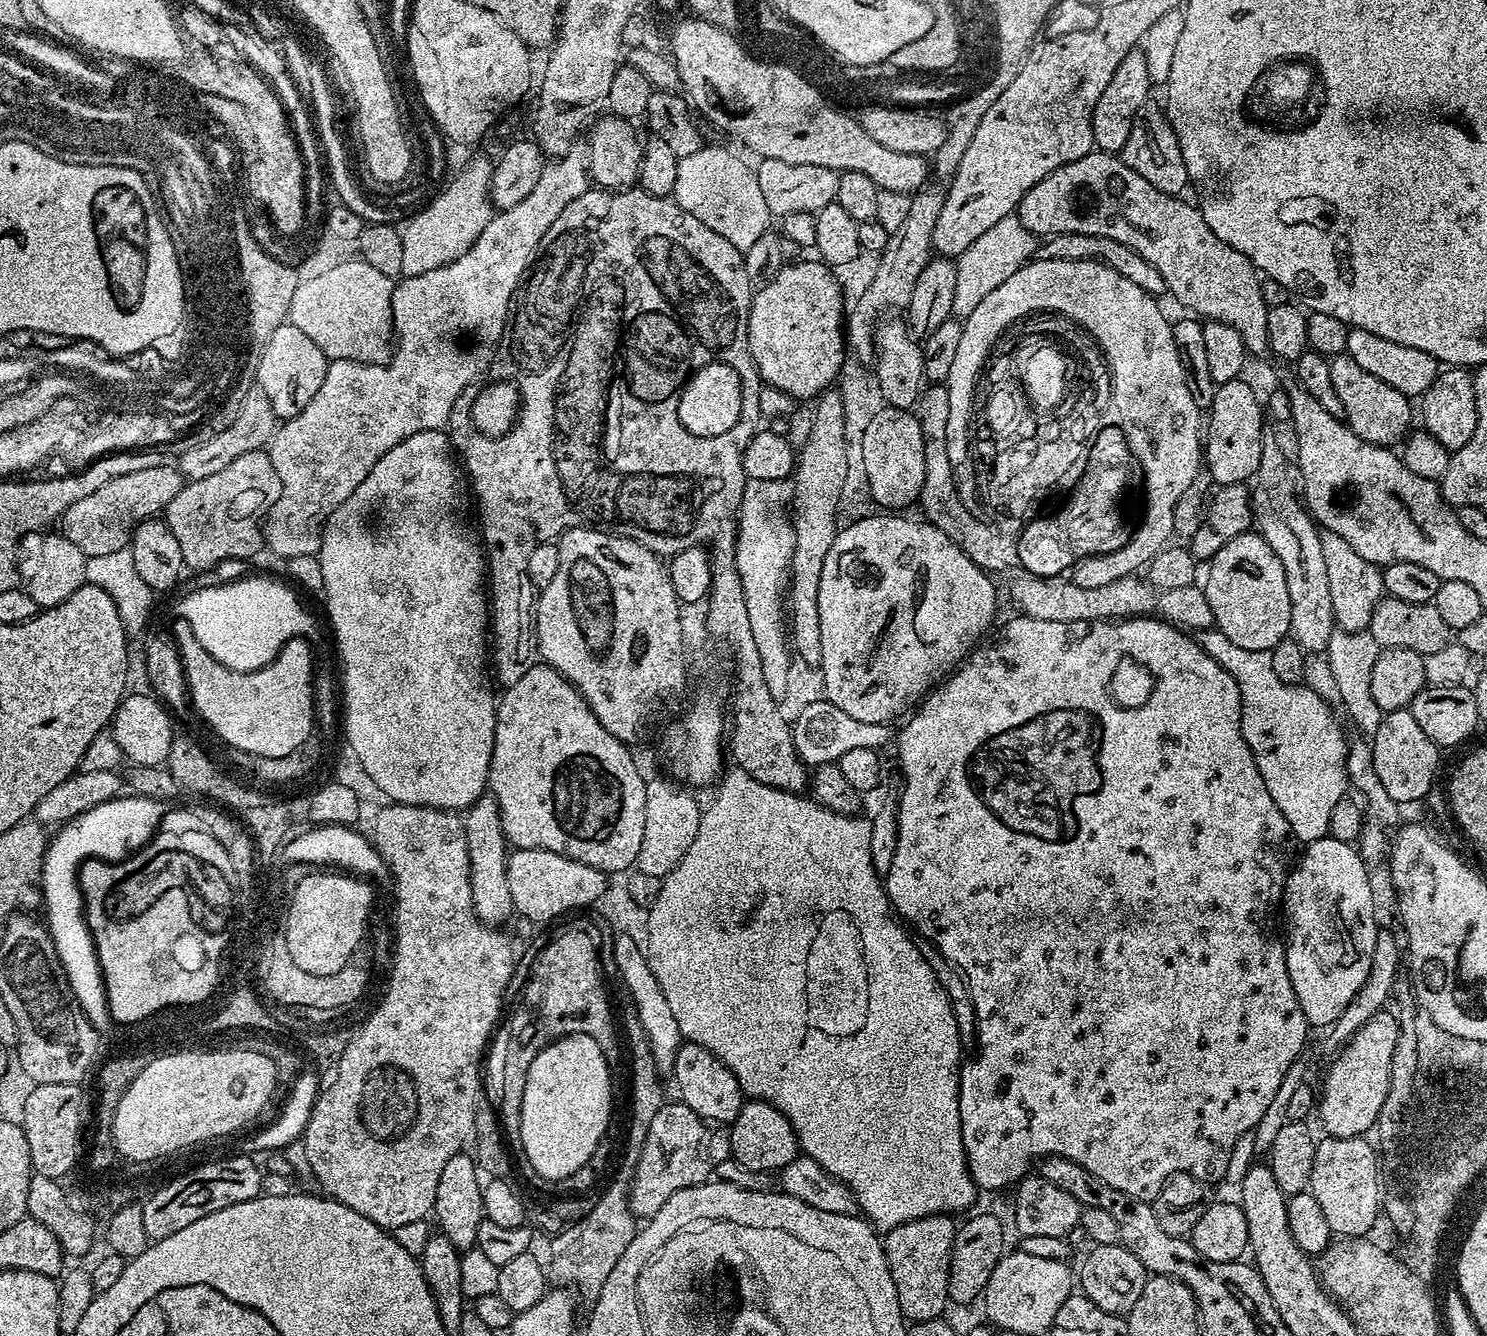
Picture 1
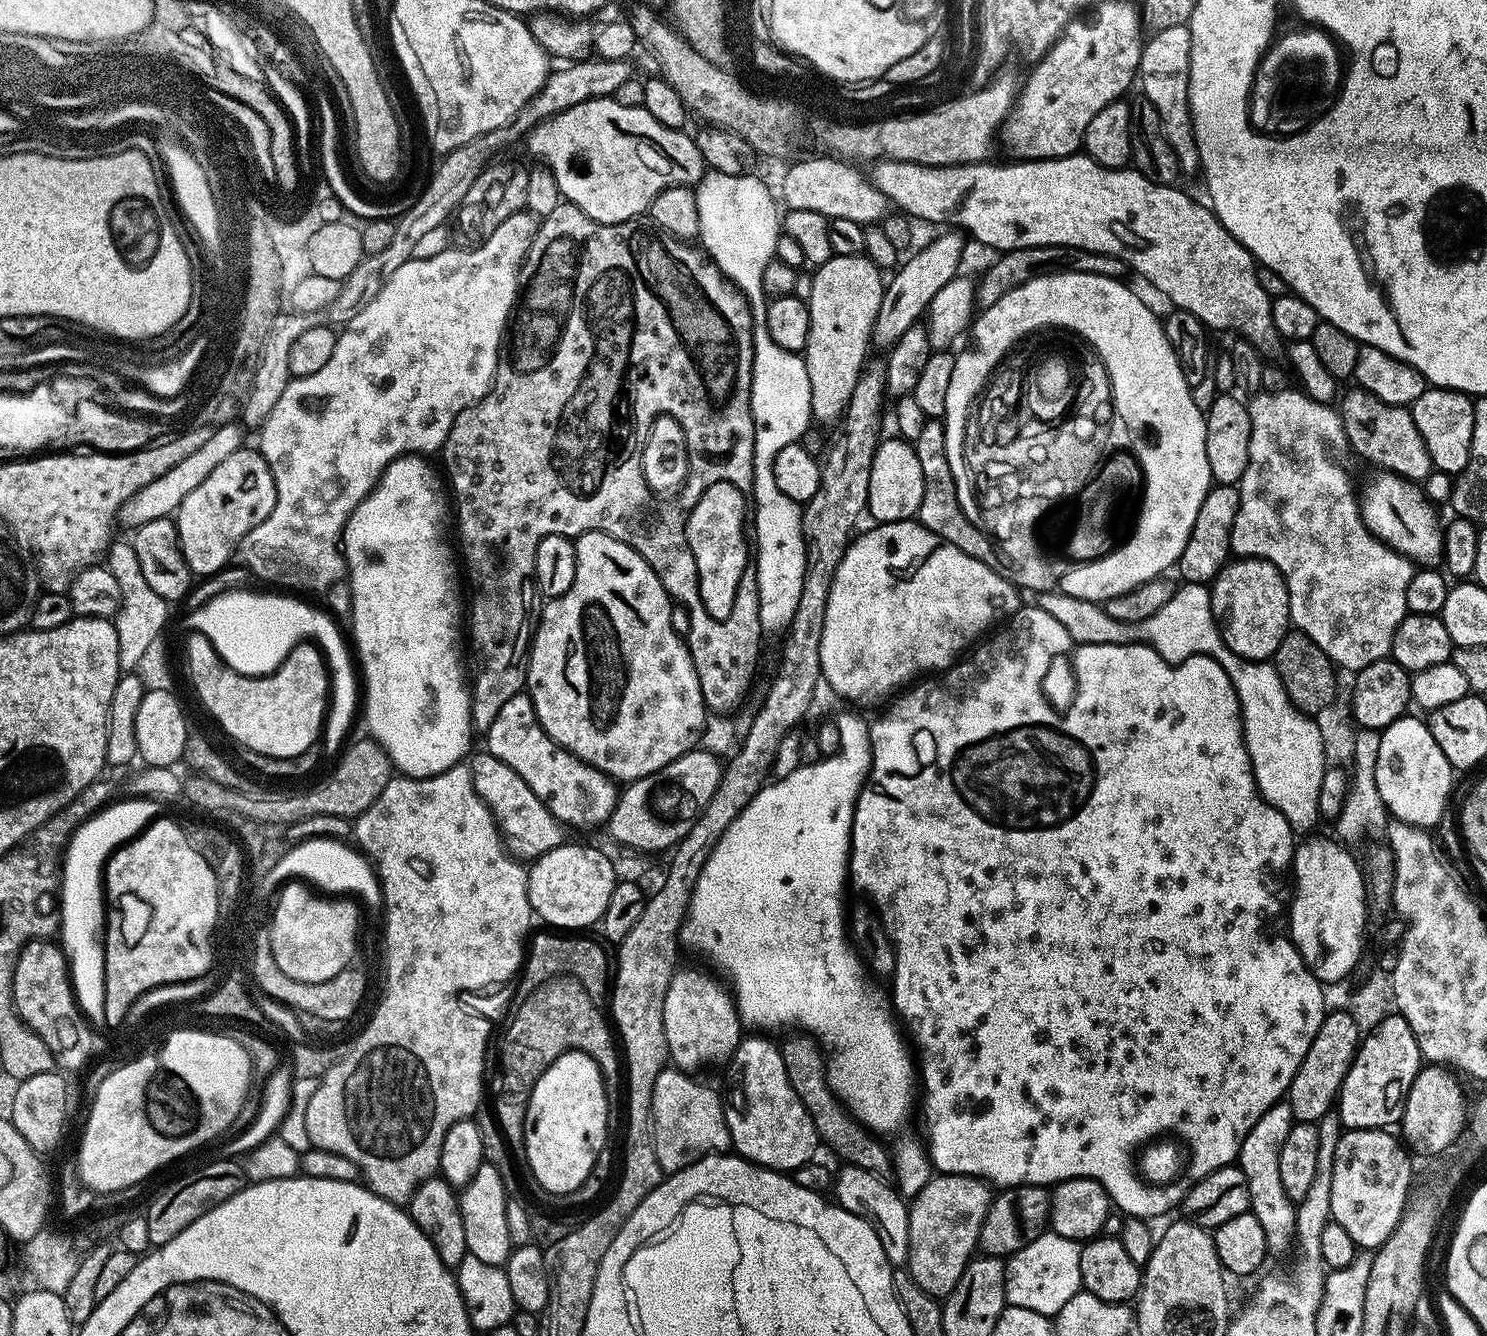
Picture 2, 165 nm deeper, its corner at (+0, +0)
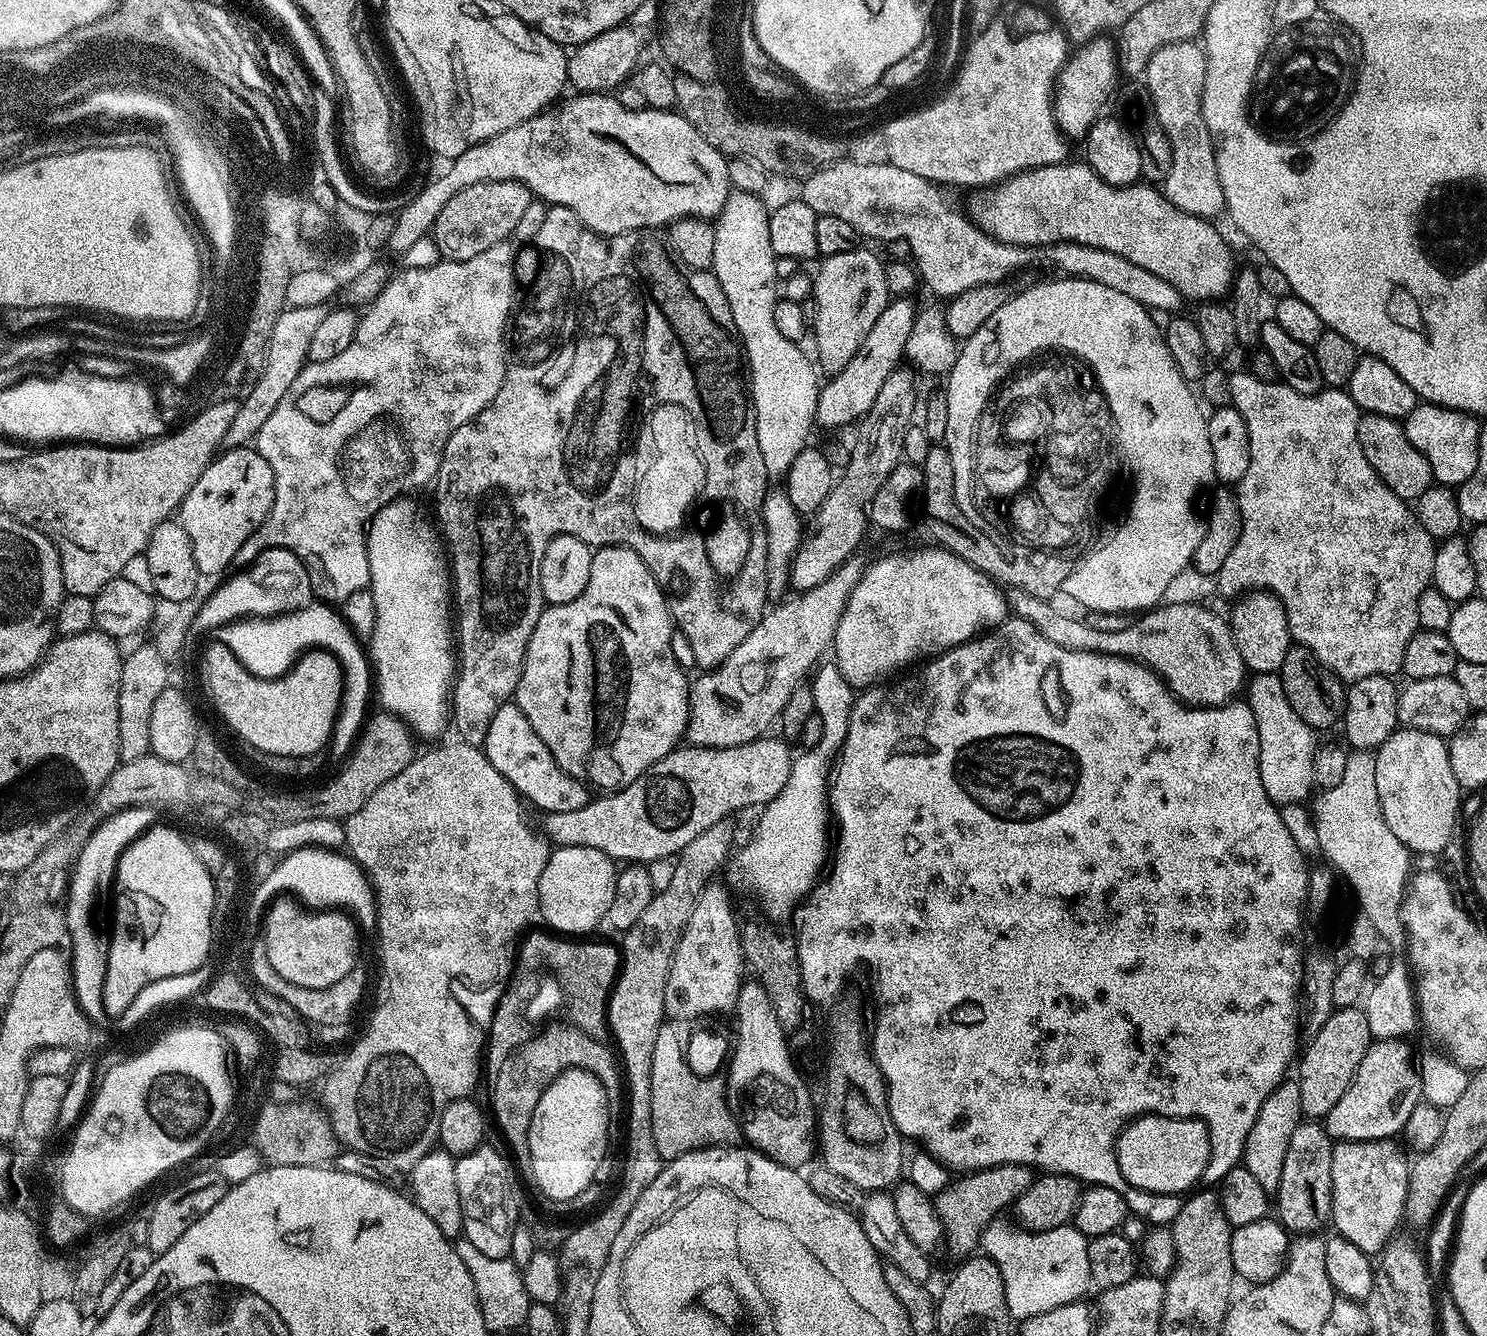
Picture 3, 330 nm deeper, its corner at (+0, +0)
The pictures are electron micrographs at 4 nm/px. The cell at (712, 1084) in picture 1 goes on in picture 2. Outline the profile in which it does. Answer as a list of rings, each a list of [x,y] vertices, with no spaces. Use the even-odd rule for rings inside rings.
[[[673,975],[664,995],[664,1029],[668,1059],[679,1071],[696,1074],[699,1068],[712,1068],[735,1057],[742,1025],[733,999],[725,992],[704,976]]]

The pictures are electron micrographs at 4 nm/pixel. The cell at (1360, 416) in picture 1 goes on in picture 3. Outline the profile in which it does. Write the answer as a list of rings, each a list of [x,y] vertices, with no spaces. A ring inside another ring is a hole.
[[[1373,412],[1361,415],[1358,422],[1358,446],[1362,446],[1362,454],[1366,454],[1366,462],[1378,474],[1378,478],[1403,500],[1415,502],[1434,481],[1430,462],[1406,438],[1404,425],[1399,420],[1391,420],[1388,416],[1379,416]]]

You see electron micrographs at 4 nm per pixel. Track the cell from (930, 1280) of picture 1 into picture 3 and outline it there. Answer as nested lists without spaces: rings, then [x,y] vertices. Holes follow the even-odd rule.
[[[1000,1164],[996,1168],[982,1168],[965,1176],[968,1177],[956,1183],[953,1181],[934,1198],[947,1245],[951,1245],[960,1258],[975,1253],[985,1228],[997,1217],[995,1215],[1003,1208],[1011,1209],[1016,1200],[1030,1190],[1034,1172],[1027,1164]]]

